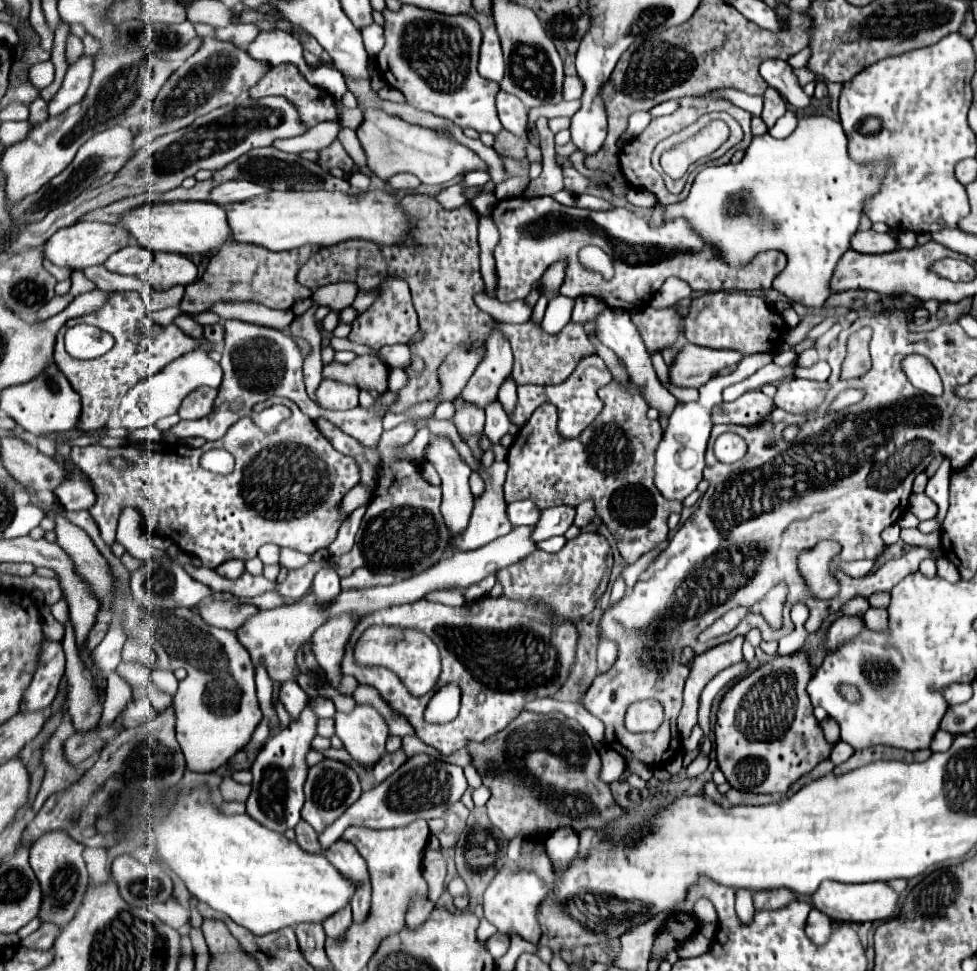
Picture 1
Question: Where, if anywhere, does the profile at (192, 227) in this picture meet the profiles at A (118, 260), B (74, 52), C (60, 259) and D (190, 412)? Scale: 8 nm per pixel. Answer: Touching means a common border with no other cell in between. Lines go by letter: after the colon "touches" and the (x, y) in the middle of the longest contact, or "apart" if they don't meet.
A: touches (144, 246)
B: apart
C: touches (129, 233)
D: apart

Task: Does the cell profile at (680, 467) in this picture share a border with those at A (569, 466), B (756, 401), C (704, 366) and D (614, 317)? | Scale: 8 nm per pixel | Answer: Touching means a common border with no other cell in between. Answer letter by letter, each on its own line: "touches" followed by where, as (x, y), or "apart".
A: touches (653, 474)
B: touches (712, 410)
C: touches (706, 382)
D: touches (672, 410)

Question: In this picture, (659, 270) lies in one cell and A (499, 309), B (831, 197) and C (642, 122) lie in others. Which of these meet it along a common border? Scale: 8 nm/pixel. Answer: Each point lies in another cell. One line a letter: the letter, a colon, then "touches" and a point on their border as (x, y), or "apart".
A: touches (509, 301)
B: touches (722, 256)
C: apart

